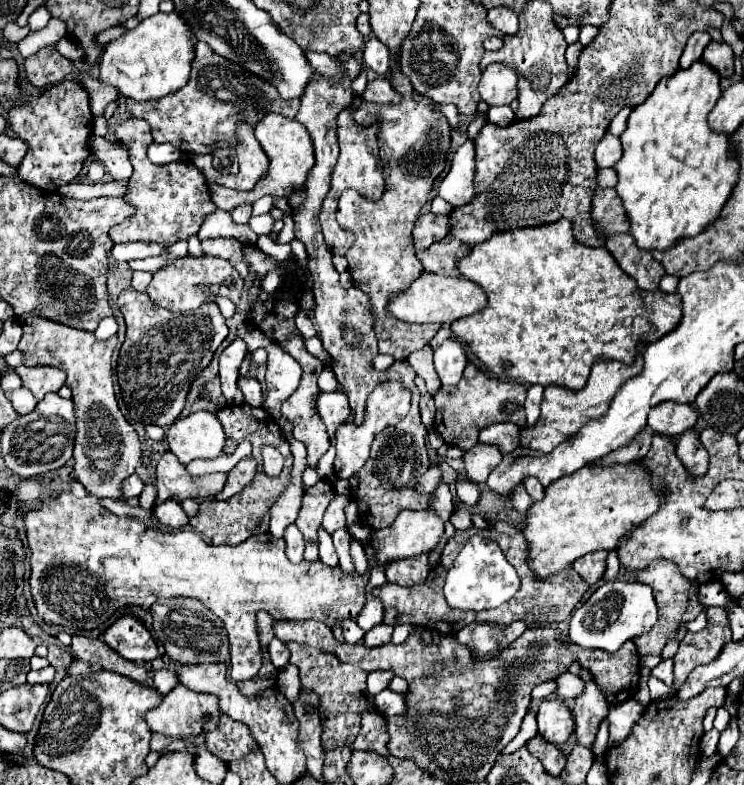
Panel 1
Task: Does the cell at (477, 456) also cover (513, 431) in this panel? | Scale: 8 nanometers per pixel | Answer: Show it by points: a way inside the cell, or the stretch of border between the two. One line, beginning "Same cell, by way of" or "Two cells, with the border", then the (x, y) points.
Two cells, with the border (478, 443), (497, 445), (499, 447), (499, 450), (502, 452), (502, 455)

